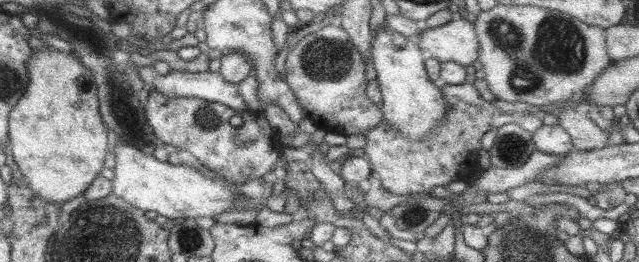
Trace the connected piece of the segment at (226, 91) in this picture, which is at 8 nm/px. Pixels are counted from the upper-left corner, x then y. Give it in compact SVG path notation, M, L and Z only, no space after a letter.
M152 66L135 67L145 86L168 97L189 97L211 103L221 103L237 112L249 110L238 93L238 85L225 80L219 73L173 71L160 76Z

